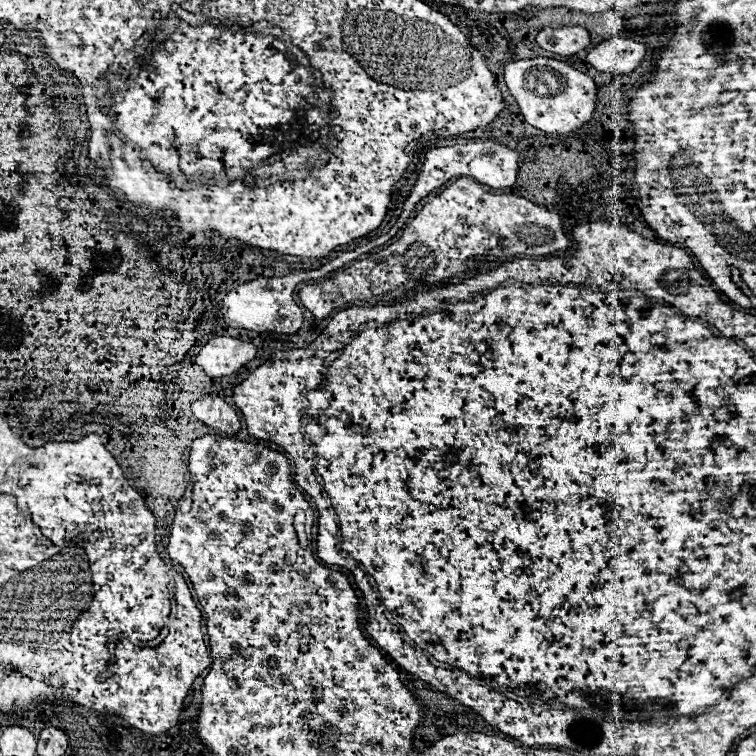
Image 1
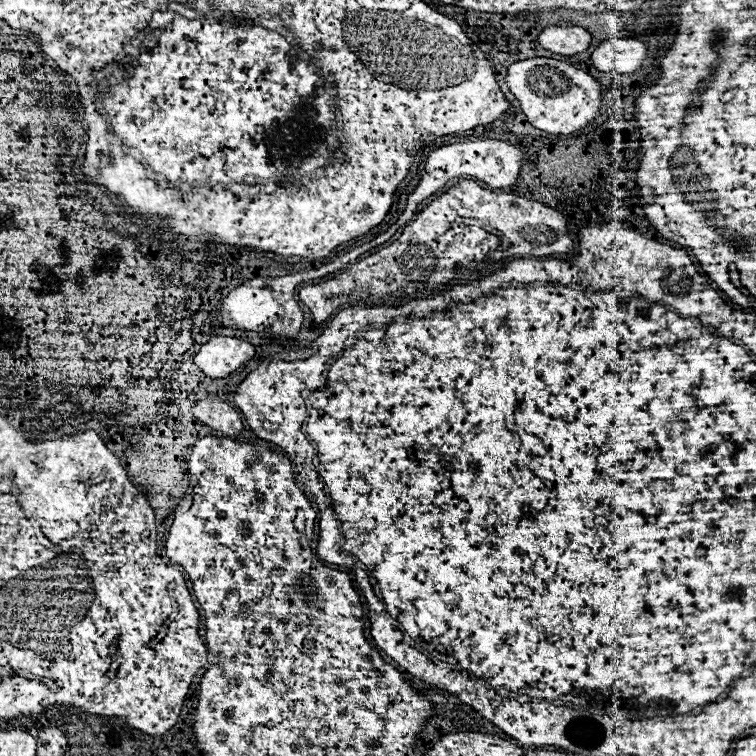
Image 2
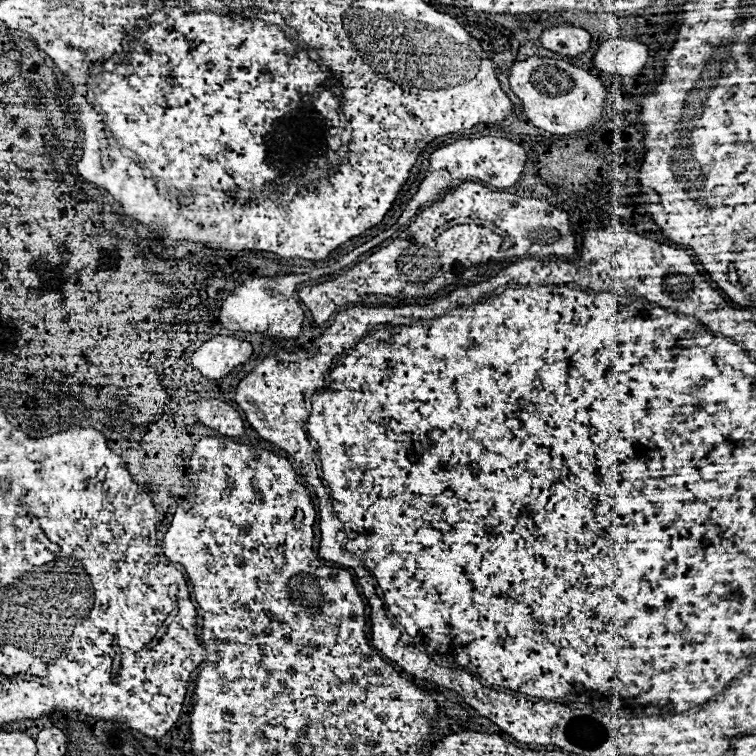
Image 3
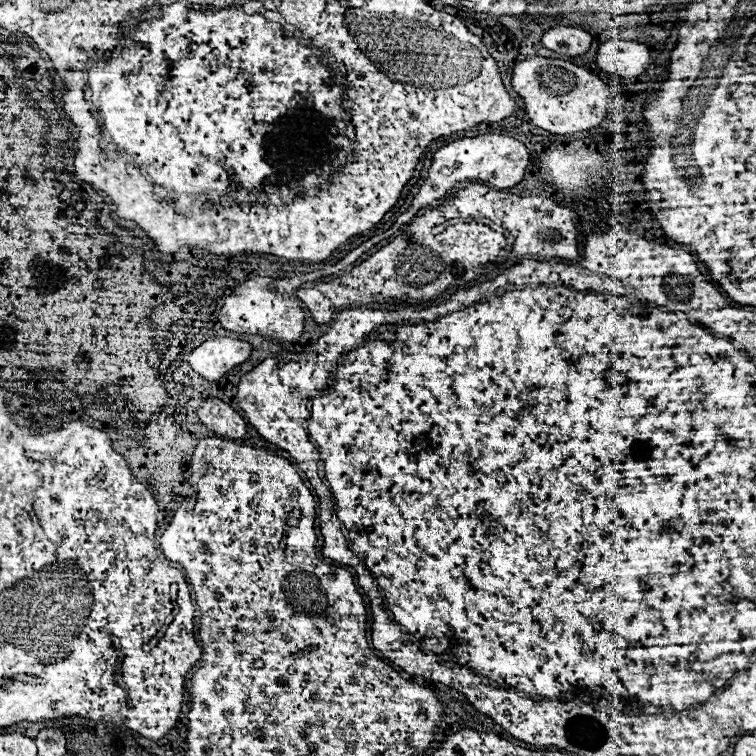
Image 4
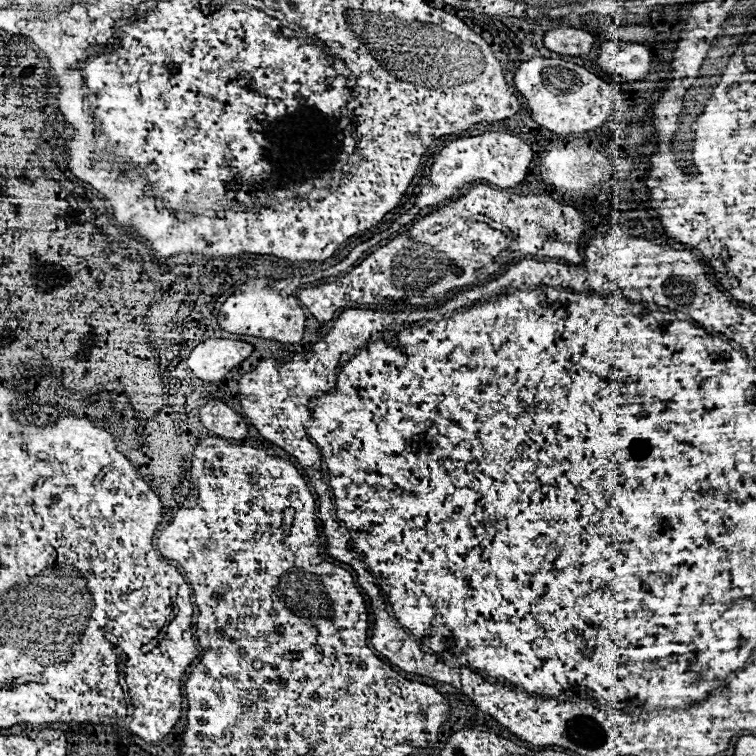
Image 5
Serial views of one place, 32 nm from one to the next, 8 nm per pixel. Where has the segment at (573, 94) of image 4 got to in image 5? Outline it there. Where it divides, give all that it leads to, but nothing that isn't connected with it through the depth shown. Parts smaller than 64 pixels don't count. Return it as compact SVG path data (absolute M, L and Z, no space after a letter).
M532 58L514 72L514 88L526 98L532 120L554 134L588 132L610 120L614 100L620 100L620 88L600 80L596 74L558 58Z

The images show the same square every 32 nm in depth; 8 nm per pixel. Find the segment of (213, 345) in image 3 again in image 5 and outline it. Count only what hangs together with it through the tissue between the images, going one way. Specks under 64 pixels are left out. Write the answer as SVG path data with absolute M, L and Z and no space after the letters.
M210 338L198 344L190 356L190 370L204 382L220 382L232 368L252 354L252 346L240 340Z

